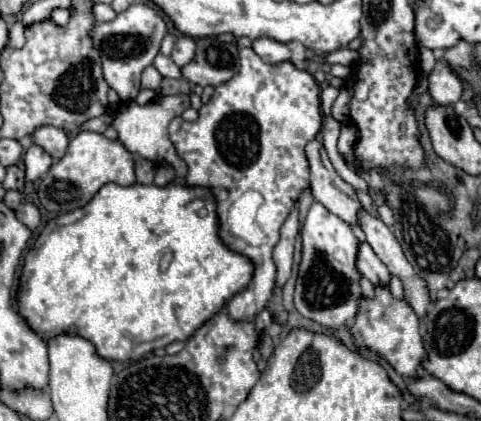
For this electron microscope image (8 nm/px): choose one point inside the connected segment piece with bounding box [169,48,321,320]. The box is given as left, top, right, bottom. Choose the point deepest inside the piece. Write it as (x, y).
(247, 147)

